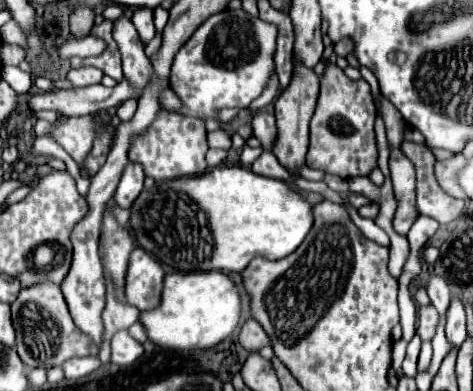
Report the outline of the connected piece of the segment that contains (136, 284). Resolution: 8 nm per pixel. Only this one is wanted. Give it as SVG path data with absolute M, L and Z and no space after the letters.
M134 247L128 259L124 297L136 309L154 309L160 303L164 271L142 247Z

